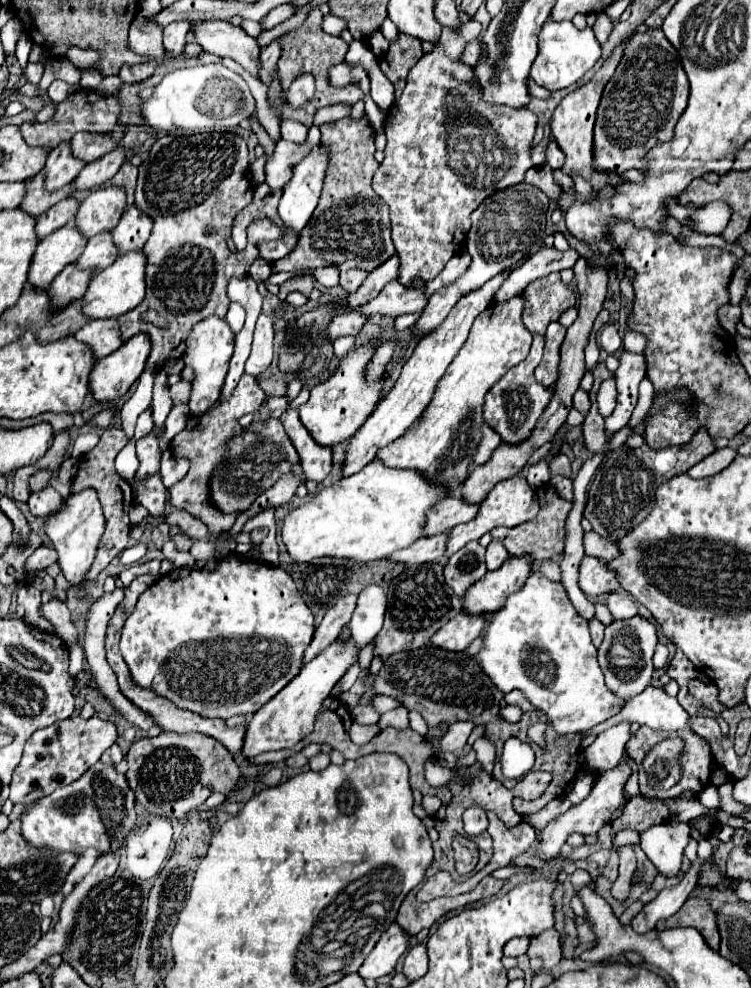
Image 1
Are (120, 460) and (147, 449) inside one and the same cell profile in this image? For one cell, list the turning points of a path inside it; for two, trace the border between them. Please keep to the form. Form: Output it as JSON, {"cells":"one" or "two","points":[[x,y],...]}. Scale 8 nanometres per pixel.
{"cells":"two","points":[[131,483],[138,469],[140,468],[140,460],[138,460],[135,442]]}

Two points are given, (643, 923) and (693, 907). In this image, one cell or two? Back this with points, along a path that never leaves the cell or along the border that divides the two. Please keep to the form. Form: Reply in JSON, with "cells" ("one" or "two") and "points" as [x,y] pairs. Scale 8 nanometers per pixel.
{"cells":"two","points":[[655,929],[656,924],[661,919],[670,918],[670,916],[677,914],[678,910],[684,905],[684,902],[693,895]]}

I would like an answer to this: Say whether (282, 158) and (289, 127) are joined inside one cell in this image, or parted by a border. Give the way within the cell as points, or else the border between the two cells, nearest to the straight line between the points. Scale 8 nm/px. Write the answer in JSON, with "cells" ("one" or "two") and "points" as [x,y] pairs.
{"cells":"two","points":[[281,139],[292,141],[293,145],[305,144],[309,132],[309,127]]}

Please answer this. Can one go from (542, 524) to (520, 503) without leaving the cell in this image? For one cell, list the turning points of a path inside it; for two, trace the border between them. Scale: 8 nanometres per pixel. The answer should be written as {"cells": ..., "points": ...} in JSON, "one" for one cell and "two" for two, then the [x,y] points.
{"cells":"two","points":[[490,533],[497,527],[513,528],[514,526],[519,526],[535,518],[535,515],[538,515],[539,504],[538,497],[535,497],[535,487]]}

